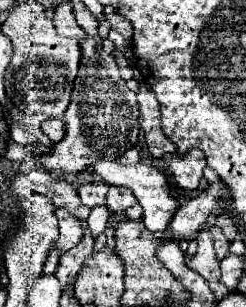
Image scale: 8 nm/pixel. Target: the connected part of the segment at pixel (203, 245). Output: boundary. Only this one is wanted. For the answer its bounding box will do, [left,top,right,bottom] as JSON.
[186,230,220,284]

